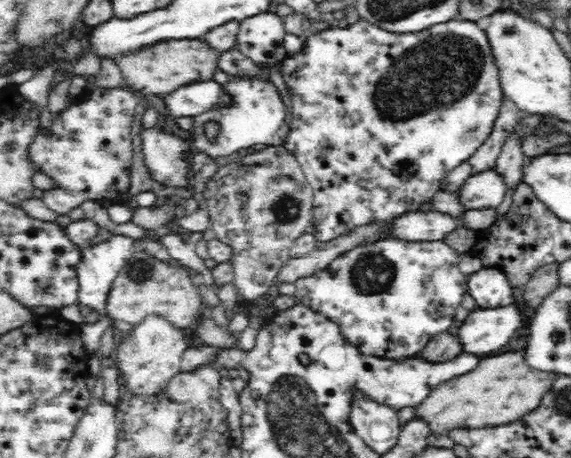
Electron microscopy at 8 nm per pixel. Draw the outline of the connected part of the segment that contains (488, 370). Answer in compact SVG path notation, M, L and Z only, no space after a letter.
M509 352L501 356L489 356L479 362L471 374L443 382L413 408L414 418L422 420L430 430L430 436L445 436L451 430L477 430L489 426L501 426L518 419L539 404L543 390L551 386L553 374L543 374L527 368L523 354Z

